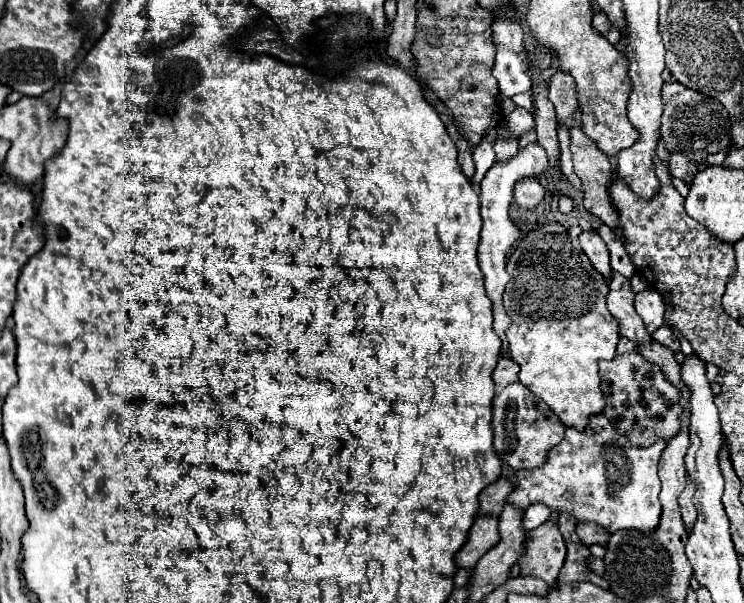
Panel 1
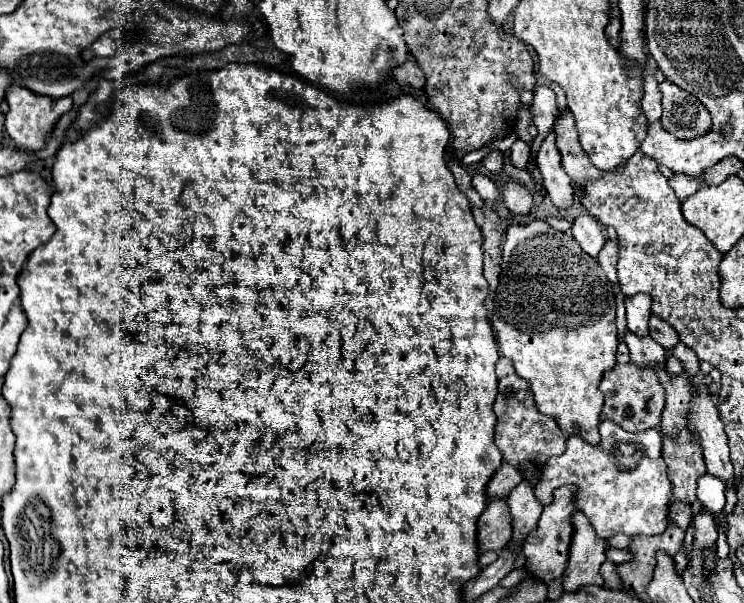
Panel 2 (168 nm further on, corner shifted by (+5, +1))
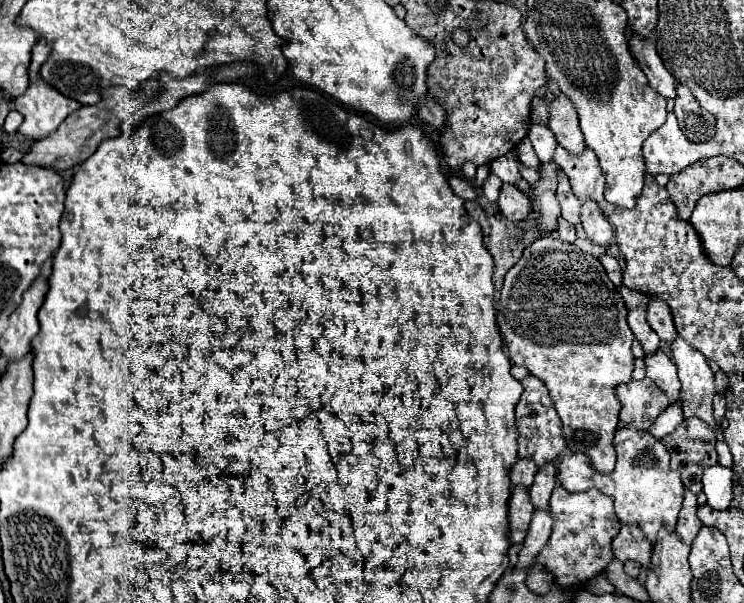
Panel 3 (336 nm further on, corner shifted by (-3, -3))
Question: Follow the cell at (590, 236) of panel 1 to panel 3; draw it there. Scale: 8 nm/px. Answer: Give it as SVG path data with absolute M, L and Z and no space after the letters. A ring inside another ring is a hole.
M585 200L581 206L581 224L583 230L587 232L587 238L595 244L601 246L609 246L611 238L613 238L613 228L607 222L607 218L603 216L601 208L593 202L593 200Z

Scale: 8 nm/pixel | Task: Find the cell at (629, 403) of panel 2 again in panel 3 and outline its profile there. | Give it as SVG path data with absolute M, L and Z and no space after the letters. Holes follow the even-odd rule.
M649 378L617 386L617 396L621 402L621 426L639 430L649 430L655 418L669 406L667 396Z

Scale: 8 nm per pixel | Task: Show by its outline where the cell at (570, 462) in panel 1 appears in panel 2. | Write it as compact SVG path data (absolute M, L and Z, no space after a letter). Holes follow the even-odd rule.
M601 420L599 424L601 442L597 446L581 440L581 436L569 436L567 448L561 456L549 458L547 464L541 468L541 476L537 484L533 486L533 492L537 500L547 506L553 500L553 490L559 486L575 486L575 508L585 512L591 526L595 528L597 536L609 540L611 536L623 532L623 534L645 534L645 536L657 536L667 528L667 508L671 502L671 482L667 478L667 468L661 456L661 432L657 428L631 434L617 426L611 420Z

